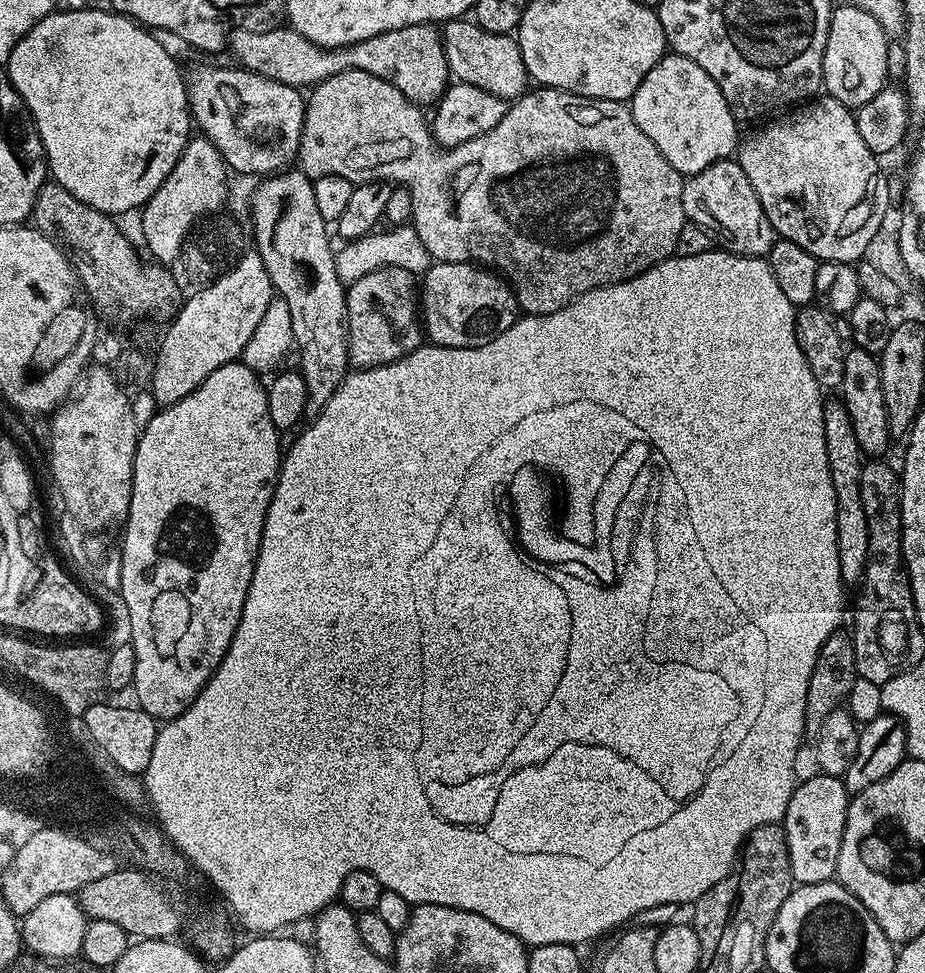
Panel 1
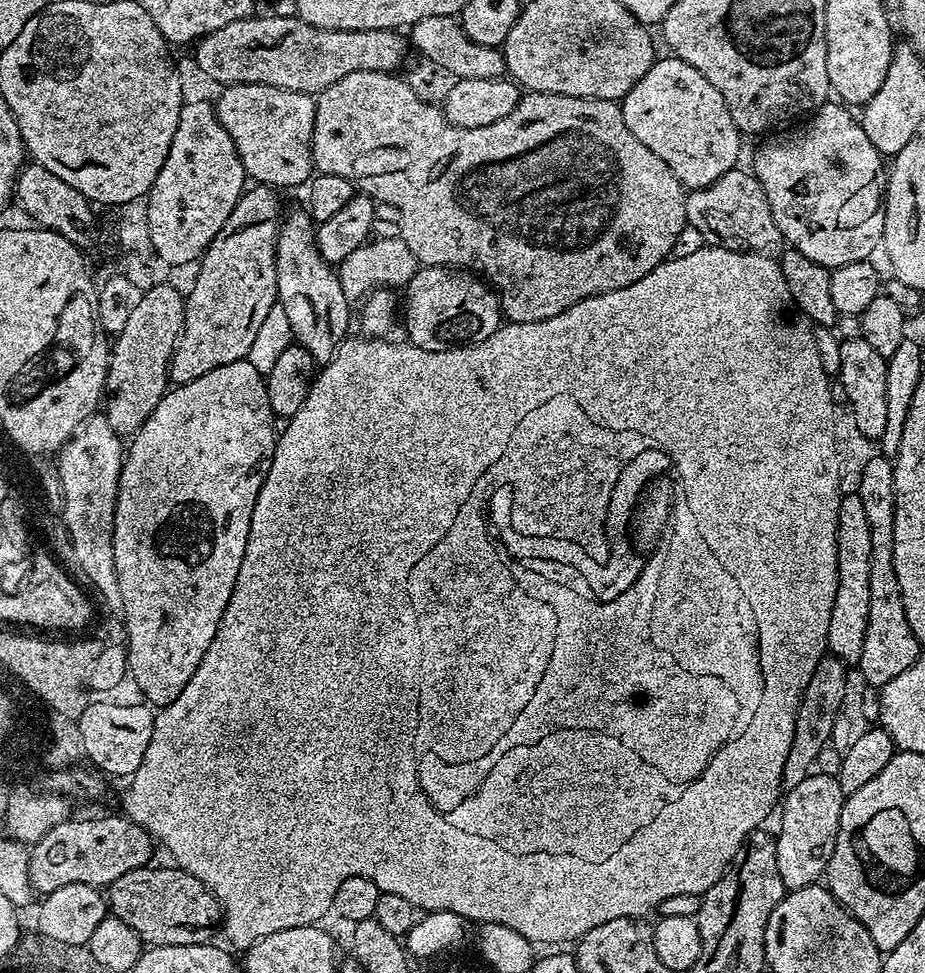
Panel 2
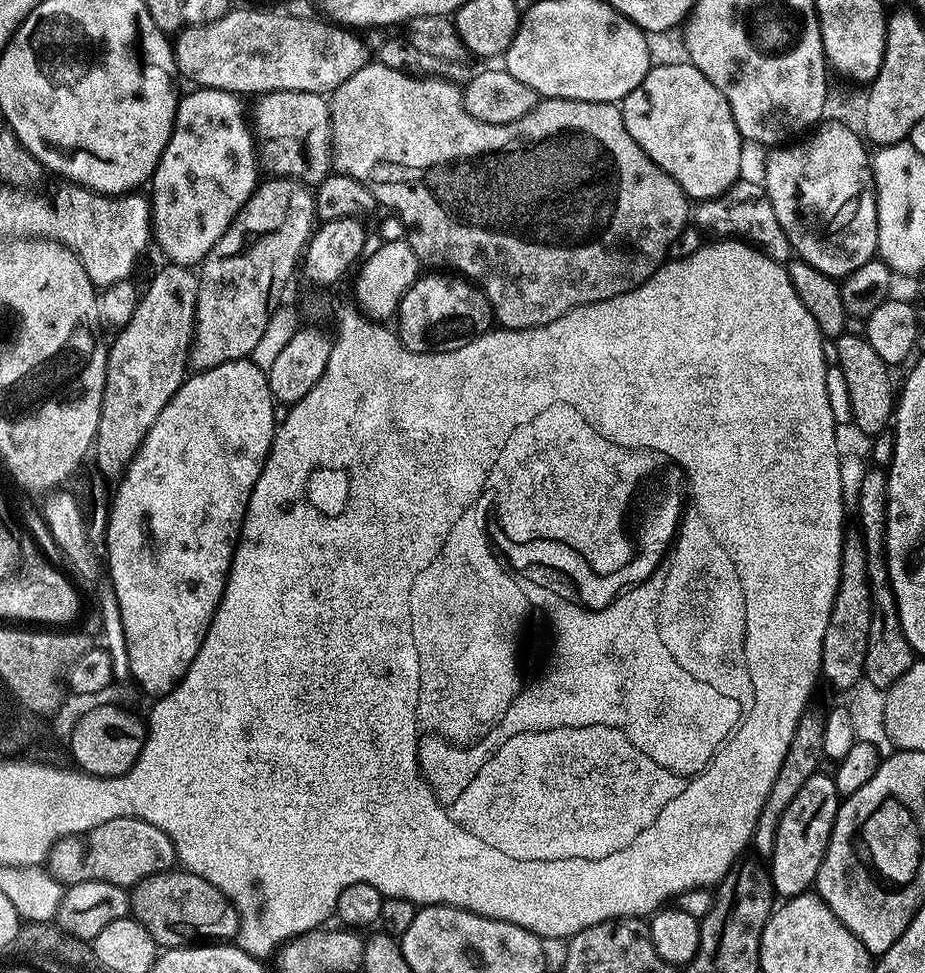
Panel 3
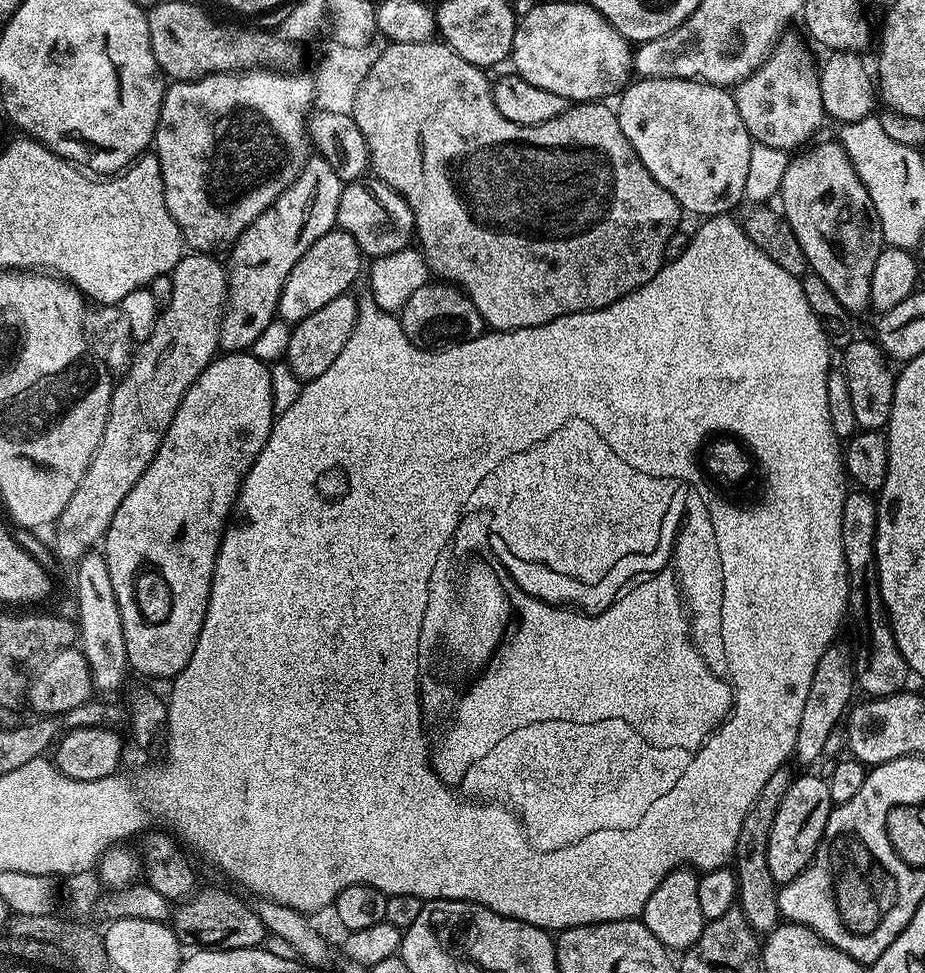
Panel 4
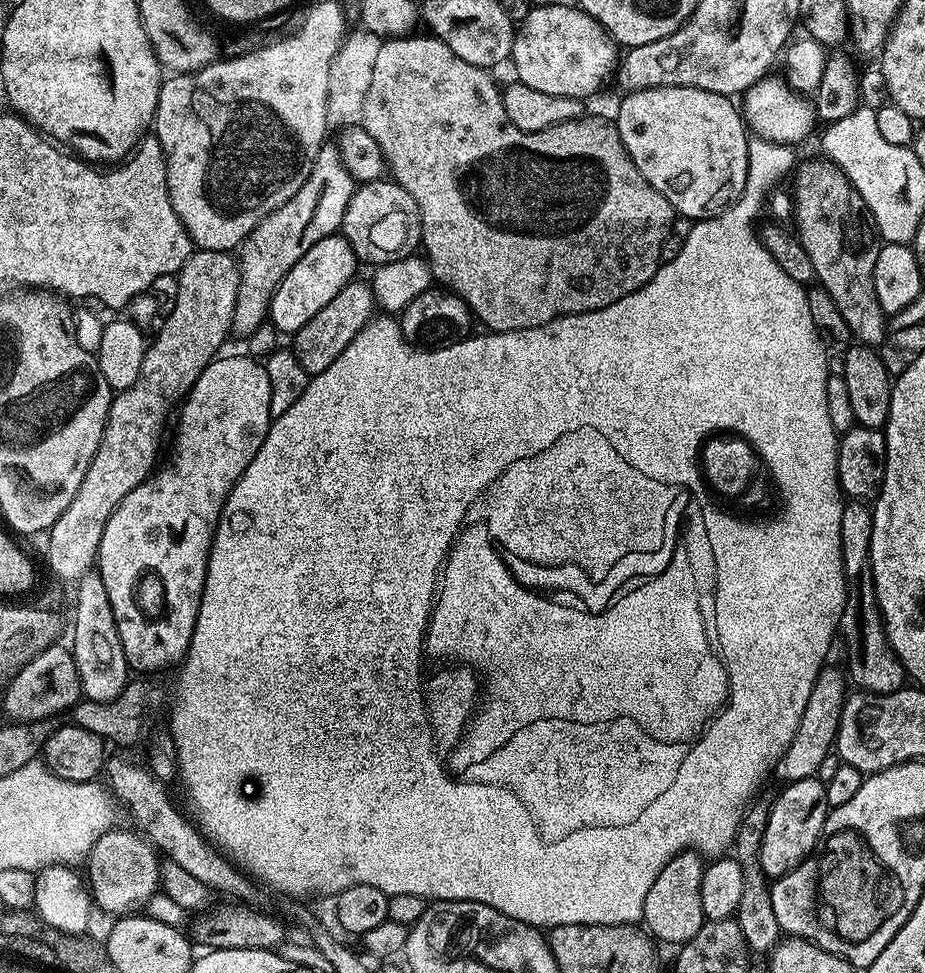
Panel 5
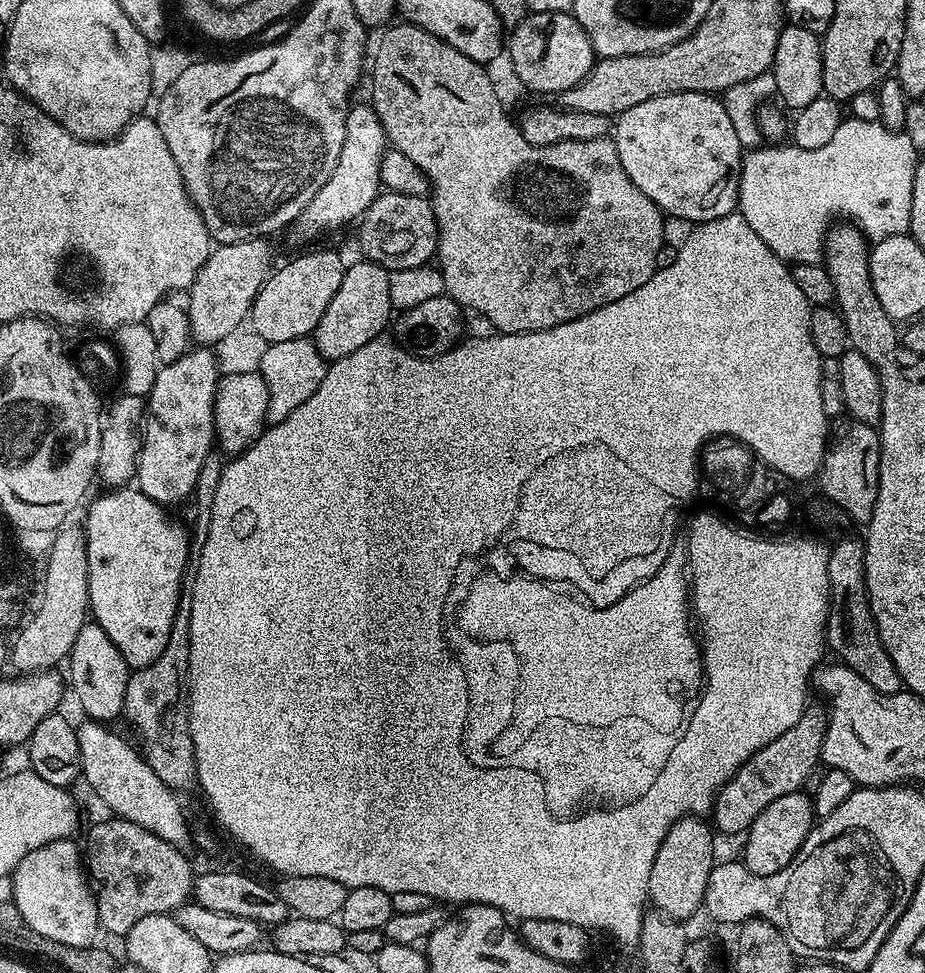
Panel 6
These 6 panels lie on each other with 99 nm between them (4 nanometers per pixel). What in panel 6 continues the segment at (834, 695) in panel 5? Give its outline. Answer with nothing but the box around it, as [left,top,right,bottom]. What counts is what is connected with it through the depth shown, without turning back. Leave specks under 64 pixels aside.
[710,703,828,838]

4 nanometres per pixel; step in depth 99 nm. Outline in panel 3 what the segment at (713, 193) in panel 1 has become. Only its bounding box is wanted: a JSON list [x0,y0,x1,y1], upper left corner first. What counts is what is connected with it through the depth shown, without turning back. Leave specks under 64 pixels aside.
[694,178,793,265]

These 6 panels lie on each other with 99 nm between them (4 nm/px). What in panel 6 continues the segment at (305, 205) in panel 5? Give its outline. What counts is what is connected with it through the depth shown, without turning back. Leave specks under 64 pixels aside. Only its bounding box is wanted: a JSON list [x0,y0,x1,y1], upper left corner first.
[290,103,386,240]

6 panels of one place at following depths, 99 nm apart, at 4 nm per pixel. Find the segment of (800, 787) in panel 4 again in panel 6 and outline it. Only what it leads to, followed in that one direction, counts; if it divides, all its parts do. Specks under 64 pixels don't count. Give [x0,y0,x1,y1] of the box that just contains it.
[742,791,814,874]

